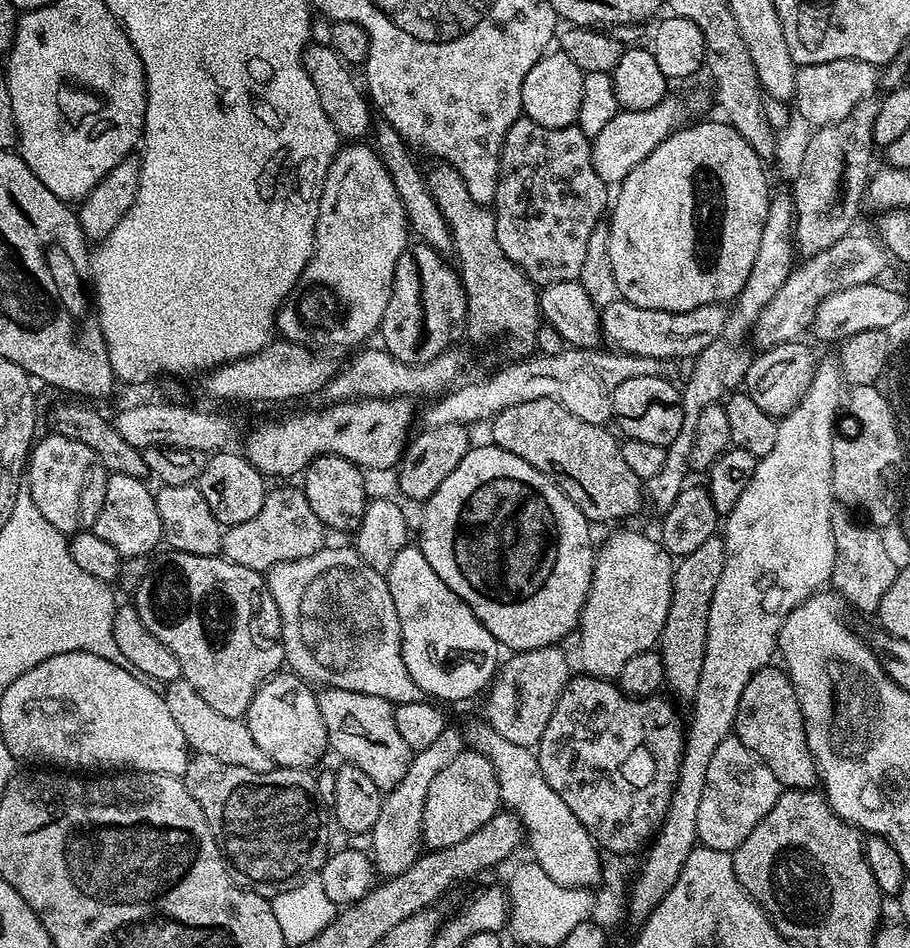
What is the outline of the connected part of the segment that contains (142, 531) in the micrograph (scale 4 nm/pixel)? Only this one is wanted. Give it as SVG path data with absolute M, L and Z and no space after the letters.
M111 474L106 482L106 498L94 530L102 542L110 542L122 558L148 556L162 544L162 518L158 518L158 506L153 489L138 478L126 478L126 474Z

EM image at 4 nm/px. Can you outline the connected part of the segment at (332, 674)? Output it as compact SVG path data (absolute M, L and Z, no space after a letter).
M326 546L318 554L310 554L310 558L275 564L266 573L266 587L274 598L274 606L278 606L287 667L301 680L326 688L374 694L386 698L393 706L421 700L420 688L410 678L410 670L406 670L402 658L398 610L394 610L385 573L366 566L355 547Z

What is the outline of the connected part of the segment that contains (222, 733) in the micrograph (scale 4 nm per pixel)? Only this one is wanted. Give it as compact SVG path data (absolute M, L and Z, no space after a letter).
M183 678L172 680L162 692L166 707L174 717L178 730L182 730L182 738L186 738L189 749L193 753L210 754L210 758L218 758L218 762L226 762L230 766L242 766L246 770L268 772L273 768L270 754L264 753L250 738L250 730L243 719L226 718L226 714L218 714L202 699L202 694L190 686Z

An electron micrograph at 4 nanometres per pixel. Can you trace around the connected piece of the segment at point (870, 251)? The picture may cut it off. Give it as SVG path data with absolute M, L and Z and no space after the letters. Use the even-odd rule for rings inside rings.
M875 235L843 236L834 246L828 246L818 254L807 257L799 266L793 267L790 278L778 290L778 294L771 299L762 310L754 329L754 340L761 345L761 349L776 348L780 344L790 344L801 339L805 331L811 329L812 320L816 317L818 306L830 294L838 290L846 290L850 286L871 284L879 281L884 267L890 261L889 253ZM801 267L801 268L800 268Z

